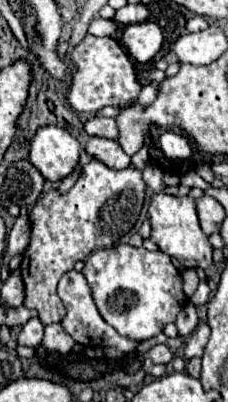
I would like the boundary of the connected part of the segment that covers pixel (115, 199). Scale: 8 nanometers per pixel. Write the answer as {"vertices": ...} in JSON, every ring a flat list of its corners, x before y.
{"vertices":[[91,159,87,165,81,167,81,175,77,179,77,183,71,187,69,193,59,195,57,189,45,193,39,203,35,203,35,207,29,213,31,219,31,241,25,249,25,259,23,259,23,267,21,267,21,277,25,283,25,305,29,309,35,309,39,313,39,319,43,325,61,321,65,311,63,311,63,303,57,295,57,283,59,279,73,269,75,261,89,257,93,251,97,249,105,249,105,247,113,247,115,243,119,243,119,239,129,233,129,229,135,225,135,221,139,219,143,201,145,201,145,181,141,179,141,171,137,171,135,167,127,167,127,169,111,169,105,163,101,163,99,159]]}

